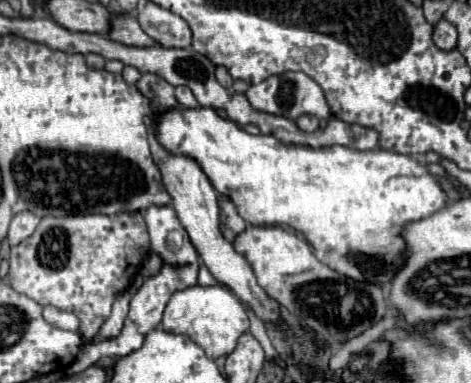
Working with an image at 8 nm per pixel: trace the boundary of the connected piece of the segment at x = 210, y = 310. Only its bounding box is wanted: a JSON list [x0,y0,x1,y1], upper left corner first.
[161,286,249,360]

